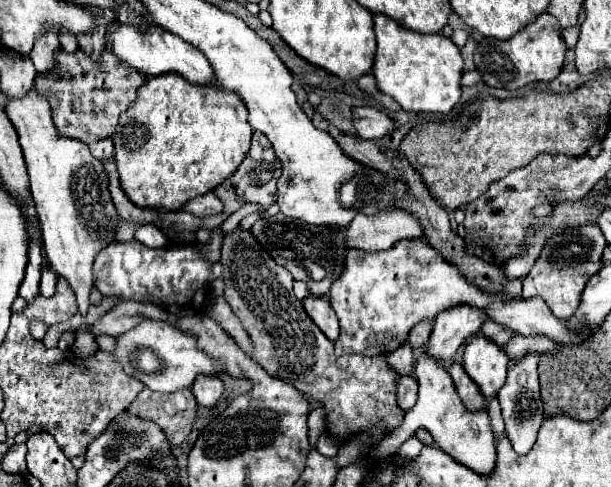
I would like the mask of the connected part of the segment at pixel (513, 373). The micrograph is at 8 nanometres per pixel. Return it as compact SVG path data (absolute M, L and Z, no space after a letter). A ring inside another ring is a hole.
M527 355L527 359L521 359L519 363L509 365L507 383L497 393L501 409L503 409L503 421L505 421L505 435L511 441L513 449L519 455L527 455L537 439L537 431L545 419L543 415L543 401L539 395L539 373L537 373L539 357Z

